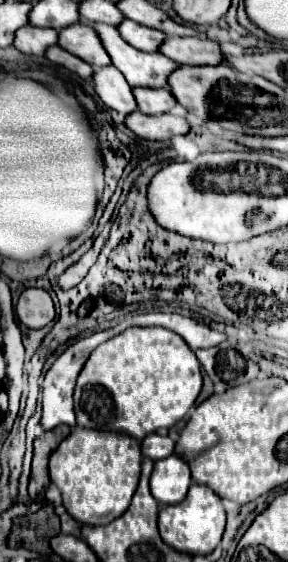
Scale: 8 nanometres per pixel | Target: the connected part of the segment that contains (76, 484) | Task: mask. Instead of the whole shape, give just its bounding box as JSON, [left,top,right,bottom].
[50,427,142,525]

